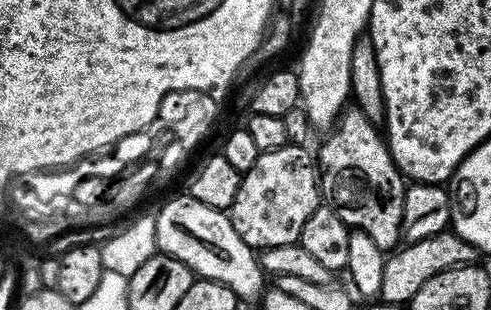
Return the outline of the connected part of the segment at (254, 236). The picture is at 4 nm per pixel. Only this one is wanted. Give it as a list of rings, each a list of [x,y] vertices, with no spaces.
[[[290,144],[283,148],[275,148],[275,152],[260,154],[251,164],[251,168],[242,174],[239,192],[235,192],[235,200],[228,208],[228,215],[235,231],[252,246],[257,252],[267,248],[279,248],[279,244],[291,244],[300,242],[303,224],[311,217],[322,201],[319,189],[319,170],[315,165],[315,158],[312,153],[305,151],[306,147],[301,144]]]

